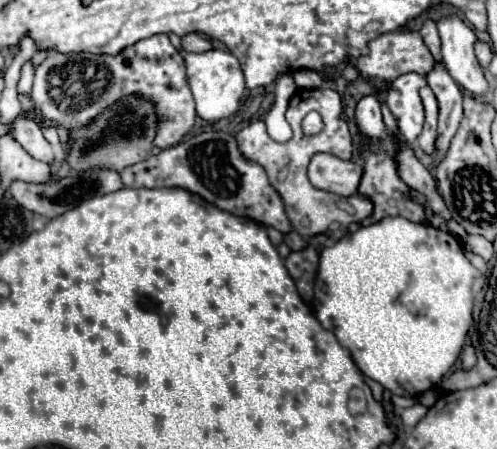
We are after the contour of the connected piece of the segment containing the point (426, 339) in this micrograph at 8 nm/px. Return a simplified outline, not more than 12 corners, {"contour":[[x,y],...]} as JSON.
{"contour":[[384,217],[322,251],[312,311],[416,397],[458,361],[480,271]]}

